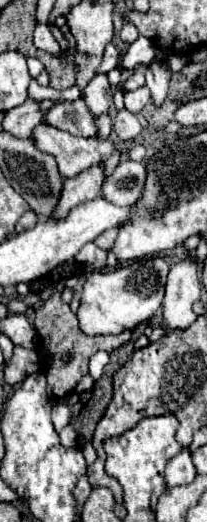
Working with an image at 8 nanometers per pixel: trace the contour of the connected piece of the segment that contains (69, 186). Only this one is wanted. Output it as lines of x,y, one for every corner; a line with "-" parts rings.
95,165
73,179
65,179
59,203
53,209
51,219
65,219
65,215
69,215
73,207
97,199
101,195
101,185
103,185
103,165

